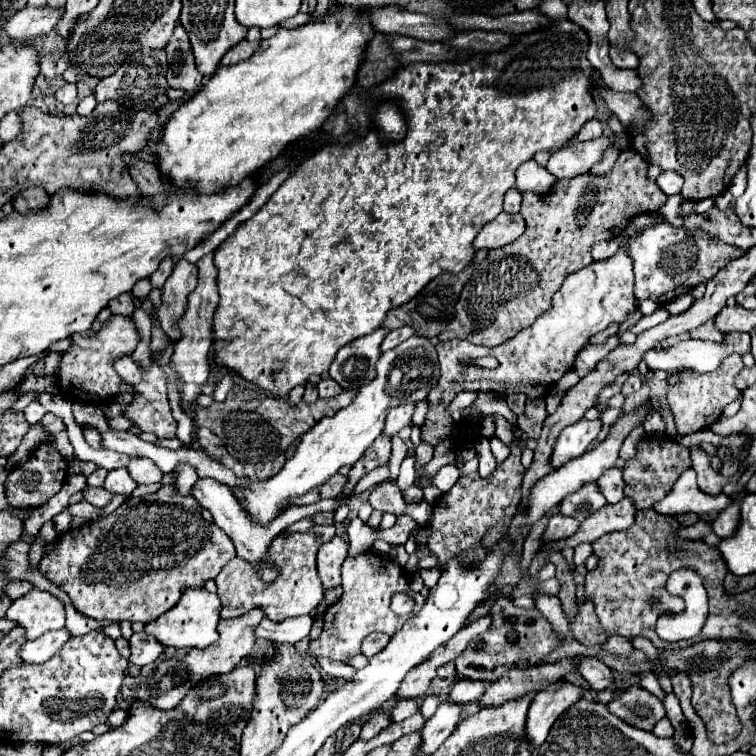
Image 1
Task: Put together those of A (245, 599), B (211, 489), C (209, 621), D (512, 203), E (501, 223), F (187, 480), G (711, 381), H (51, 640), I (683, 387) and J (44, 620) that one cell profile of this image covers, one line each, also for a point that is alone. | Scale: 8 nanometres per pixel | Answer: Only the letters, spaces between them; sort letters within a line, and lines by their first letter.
A
B
C
D
E
F
G I
H
J

